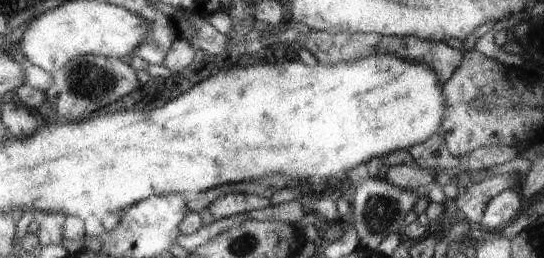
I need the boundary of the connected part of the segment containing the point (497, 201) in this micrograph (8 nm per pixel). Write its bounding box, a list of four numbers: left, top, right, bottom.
[479,189,524,230]

